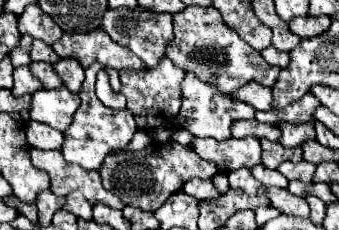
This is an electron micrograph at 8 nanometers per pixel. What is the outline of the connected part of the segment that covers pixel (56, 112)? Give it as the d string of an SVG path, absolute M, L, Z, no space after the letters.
M65 86L57 90L37 90L31 100L31 120L47 124L59 132L65 132L71 124L73 112L79 108L79 96Z

